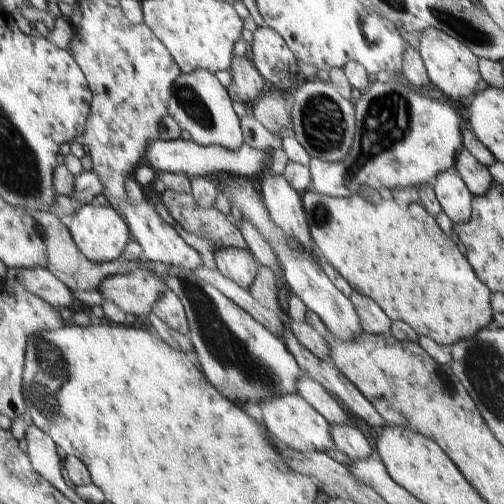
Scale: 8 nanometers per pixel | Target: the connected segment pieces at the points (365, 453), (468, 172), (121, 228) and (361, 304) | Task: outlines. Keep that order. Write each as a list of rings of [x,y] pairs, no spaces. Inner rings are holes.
[[[331,423],[331,430],[333,430],[337,449],[346,453],[352,460],[365,460],[369,456],[378,455],[377,451],[371,448],[367,436],[355,425],[339,426]]]
[[[463,147],[457,150],[453,168],[457,171],[461,182],[465,184],[472,196],[481,196],[489,190],[493,180],[486,166],[477,162]]]
[[[85,203],[76,210],[72,214],[68,228],[81,252],[84,252],[89,260],[98,263],[121,261],[125,248],[133,238],[129,224],[121,218],[117,209],[93,203]]]
[[[357,291],[351,296],[351,299],[357,308],[357,312],[359,312],[361,326],[363,326],[365,333],[383,336],[390,334],[389,328],[391,328],[392,320],[387,318],[387,315],[375,300],[363,296]]]

